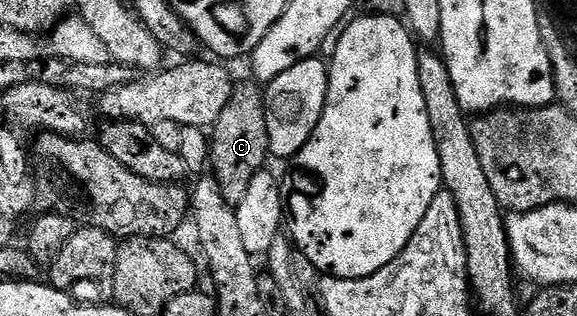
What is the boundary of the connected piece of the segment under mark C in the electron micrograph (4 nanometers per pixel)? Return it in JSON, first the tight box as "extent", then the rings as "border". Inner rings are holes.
{"extent":[209,81,269,204],"border":[[[254,81],[239,82],[231,99],[225,104],[225,110],[215,121],[210,131],[211,161],[209,170],[217,180],[225,200],[237,204],[245,196],[253,176],[264,169],[269,162],[269,128],[265,120],[267,104],[265,94]]]}

